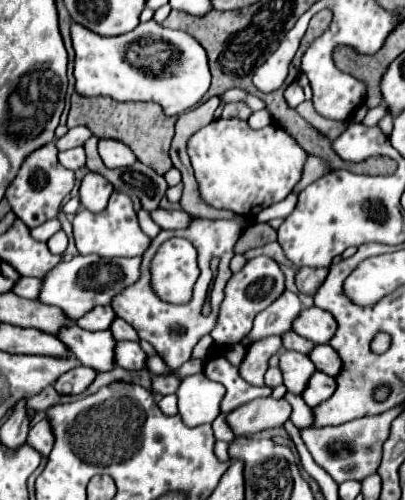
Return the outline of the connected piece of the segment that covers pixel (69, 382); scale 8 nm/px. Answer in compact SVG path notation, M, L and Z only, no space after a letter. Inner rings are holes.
M79 366L79 368L73 368L71 372L65 372L57 378L57 382L53 384L53 388L59 392L59 394L83 394L85 388L95 380L97 372L93 368L87 368L87 366Z

